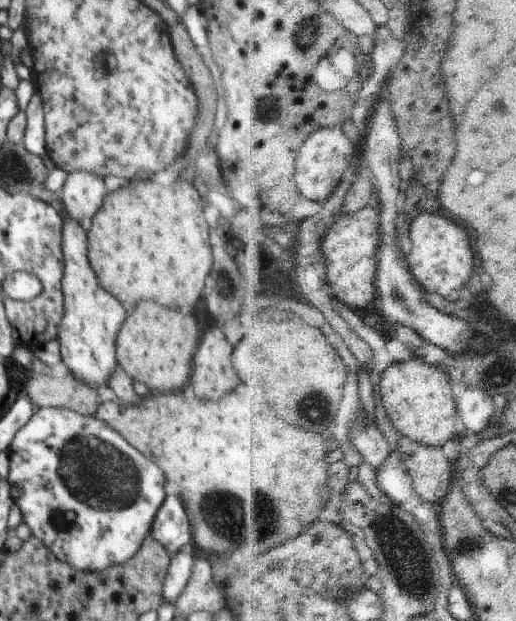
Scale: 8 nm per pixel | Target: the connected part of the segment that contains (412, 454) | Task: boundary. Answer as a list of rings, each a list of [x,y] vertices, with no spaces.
[[[408,437],[398,441],[404,467],[413,478],[417,493],[431,503],[442,505],[454,484],[454,464],[443,447],[423,445]]]

